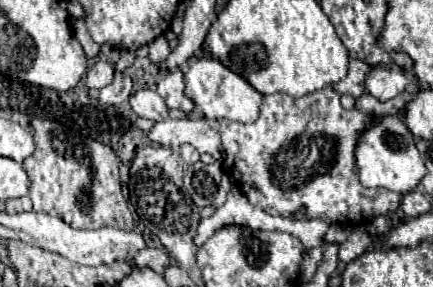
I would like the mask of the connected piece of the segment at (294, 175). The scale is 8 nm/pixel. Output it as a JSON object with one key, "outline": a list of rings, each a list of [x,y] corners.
{"outline":[[[324,87],[300,99],[294,99],[284,93],[266,95],[260,105],[260,117],[254,123],[242,125],[226,119],[220,121],[224,169],[234,173],[234,183],[248,197],[248,201],[270,215],[298,219],[320,217],[328,223],[370,223],[378,215],[396,211],[402,199],[402,195],[382,187],[362,187],[358,179],[356,143],[360,139],[360,133],[364,133],[372,123],[378,121],[380,117],[370,117],[358,109],[342,109],[340,95],[332,87]]]}

